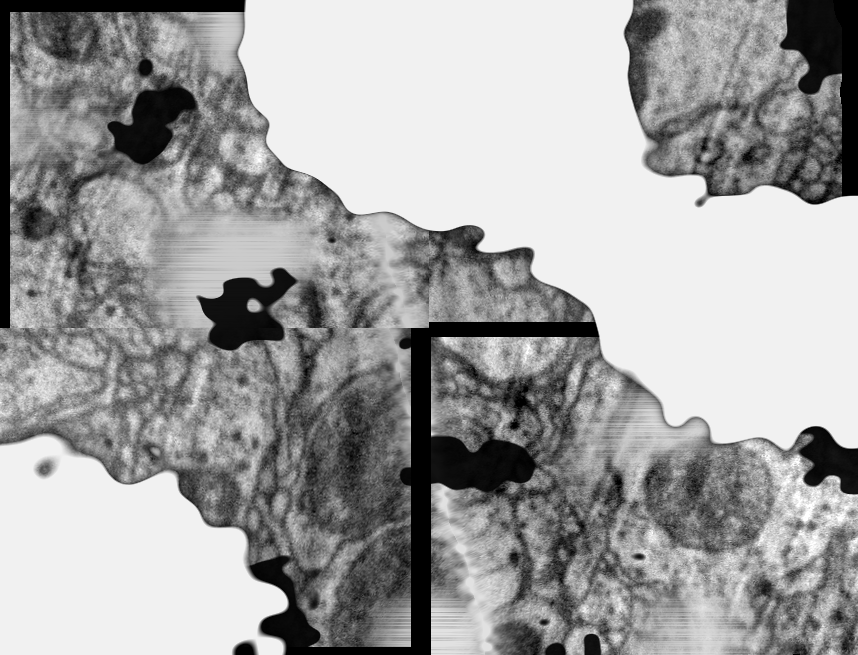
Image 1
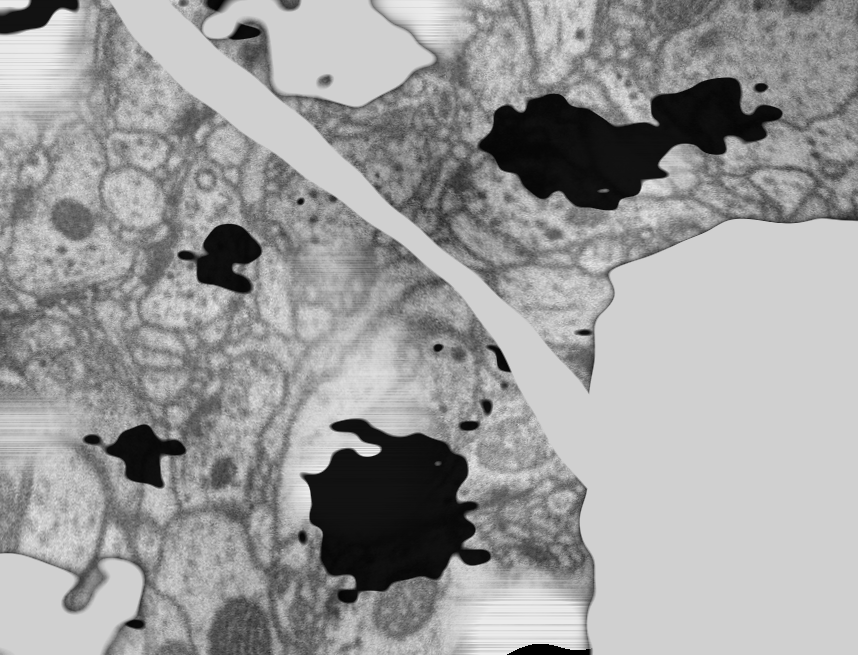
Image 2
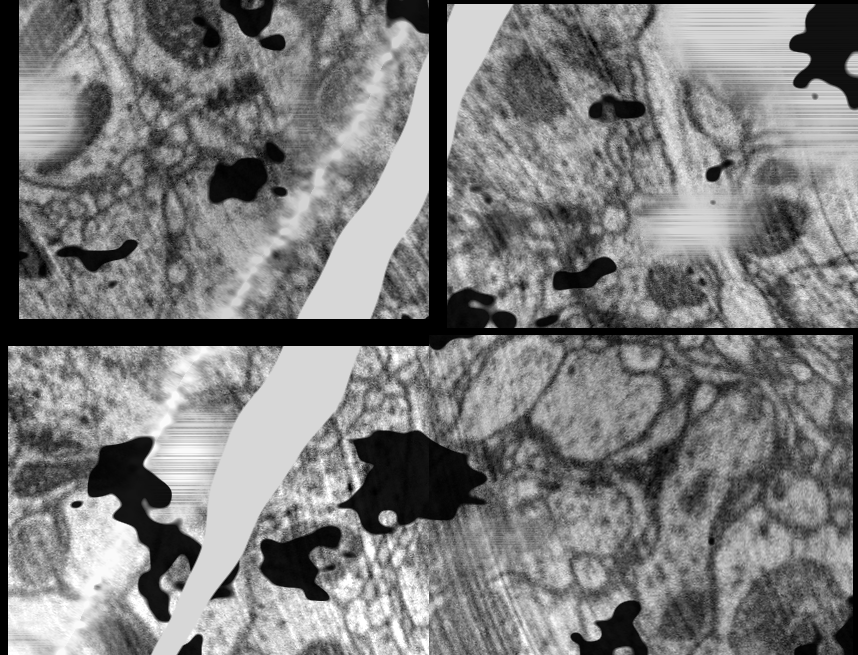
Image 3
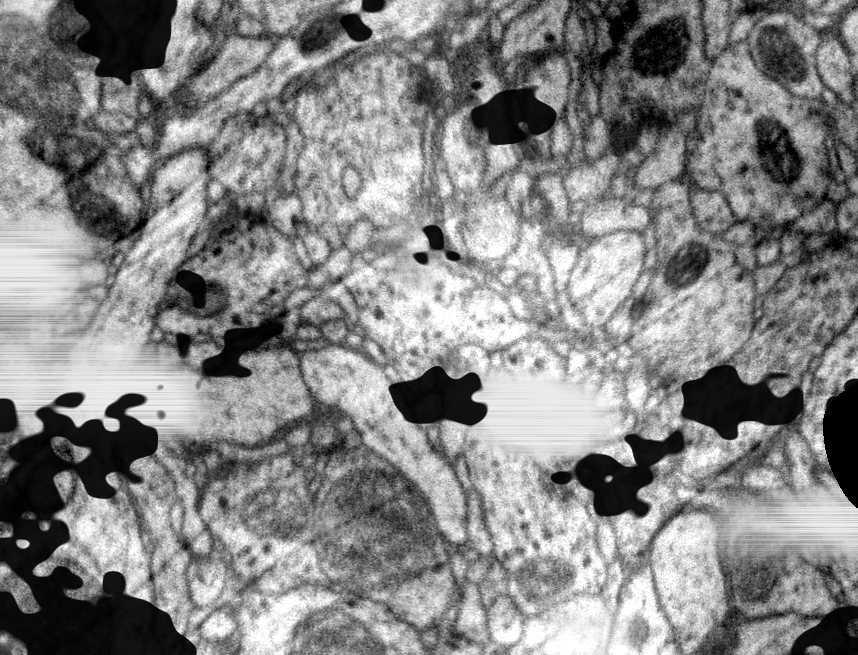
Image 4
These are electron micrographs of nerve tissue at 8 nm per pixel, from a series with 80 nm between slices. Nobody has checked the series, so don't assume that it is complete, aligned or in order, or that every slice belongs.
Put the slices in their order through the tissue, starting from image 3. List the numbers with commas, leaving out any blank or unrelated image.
3, 1, 4, 2

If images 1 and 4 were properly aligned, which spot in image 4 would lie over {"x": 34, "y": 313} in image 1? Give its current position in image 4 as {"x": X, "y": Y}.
{"x": 687, "y": 355}

